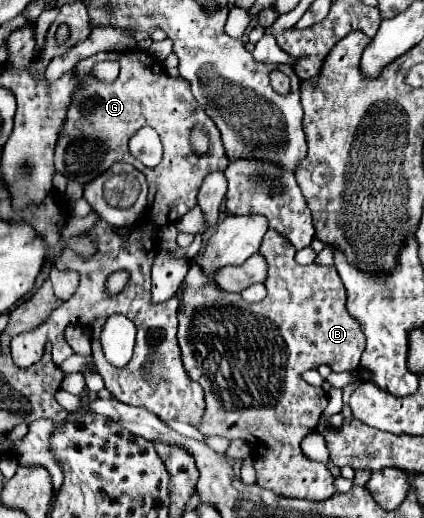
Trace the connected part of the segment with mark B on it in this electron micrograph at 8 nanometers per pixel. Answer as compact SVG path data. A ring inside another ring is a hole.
M270 229L260 247L260 255L268 263L268 277L264 283L268 295L260 303L246 303L240 293L228 293L218 287L218 309L210 309L212 279L198 265L192 265L176 295L182 301L178 309L178 345L188 377L198 381L204 389L206 409L196 429L202 435L220 435L226 439L240 437L250 443L254 451L256 483L260 487L284 497L326 501L334 495L334 477L324 463L304 457L300 441L316 429L318 419L328 405L328 395L324 389L308 385L302 379L302 373L316 369L322 363L338 373L357 369L366 339L358 321L352 319L346 309L346 289L334 265L298 265L294 253L294 245L290 245L290 241L278 231Z

